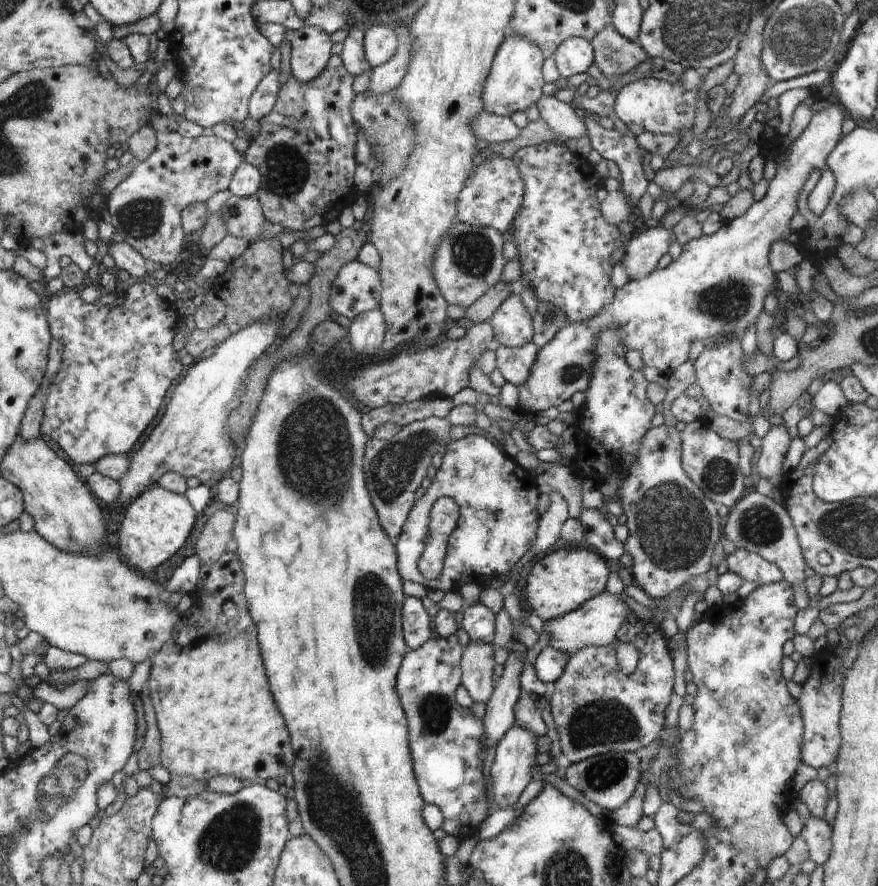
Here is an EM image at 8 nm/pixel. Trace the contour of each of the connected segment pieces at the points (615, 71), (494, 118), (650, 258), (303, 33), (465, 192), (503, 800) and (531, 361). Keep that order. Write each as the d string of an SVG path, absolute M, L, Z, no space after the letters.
M611 25L602 28L590 45L595 51L594 65L606 78L624 75L650 58L637 42L621 36Z
M484 113L472 120L472 132L481 142L502 143L518 138L520 129L510 117Z
M658 224L642 230L638 236L630 239L625 247L624 272L628 280L634 280L638 274L650 275L657 269L658 262L668 253L670 242L674 240L671 230L666 230Z
M306 26L302 30L288 31L285 38L291 44L291 76L296 82L306 84L324 72L328 60L333 56L333 42L329 34Z
M492 154L476 168L476 174L460 192L456 219L466 225L491 227L504 234L512 228L514 218L520 212L524 190L524 182L512 160Z
M517 724L512 726L504 738L496 746L496 757L490 769L490 776L493 780L494 803L497 809L510 809L518 802L525 788L532 781L532 770L537 765L536 736L528 730L524 730Z
M532 342L520 348L499 346L496 348L496 368L502 373L506 383L522 386L528 380L532 366L536 364L538 352L539 349Z

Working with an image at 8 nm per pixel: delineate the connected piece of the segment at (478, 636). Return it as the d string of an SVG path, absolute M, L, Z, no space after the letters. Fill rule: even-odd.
M481 603L464 607L461 628L466 631L472 642L490 644L494 642L495 614Z

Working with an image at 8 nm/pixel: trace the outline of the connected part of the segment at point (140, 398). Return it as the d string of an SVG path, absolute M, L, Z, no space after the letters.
M149 279L131 281L121 291L126 297L121 306L86 303L76 289L44 297L50 334L64 346L64 352L60 370L48 388L41 430L66 452L76 468L83 464L96 464L104 456L128 455L158 416L172 382L184 374L185 366L176 358L173 346L174 336L180 330L181 309L158 296L154 283Z

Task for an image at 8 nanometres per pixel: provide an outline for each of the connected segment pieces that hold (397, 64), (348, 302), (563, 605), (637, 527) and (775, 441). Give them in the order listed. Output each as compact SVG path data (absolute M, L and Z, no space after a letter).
M407 23L393 25L394 32L398 34L398 50L394 54L394 58L382 66L374 68L370 78L370 86L368 92L372 94L386 94L390 90L396 89L400 86L402 78L406 76L406 68L408 62L412 58L412 36L410 36L410 28Z
M357 259L339 271L329 291L329 306L338 315L354 319L379 308L382 284L380 274Z
M585 545L566 546L548 554L534 564L526 582L526 602L532 612L536 612L542 620L548 622L548 620L573 612L588 600L605 592L610 574L605 559L595 550L592 551Z
M658 426L644 434L640 440L642 448L638 452L634 468L624 478L620 486L620 504L628 519L630 536L624 543L626 554L632 558L633 581L652 599L666 598L678 586L686 584L694 576L706 575L711 568L714 547L723 538L724 519L718 515L720 506L706 497L706 494L686 476L682 468L681 432L675 426Z
M785 424L769 427L762 435L762 450L758 458L760 478L768 480L774 488L778 488L784 474L782 467L791 437Z

